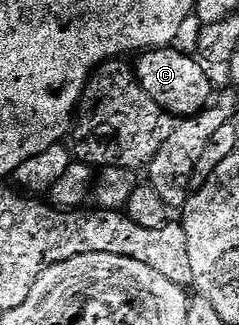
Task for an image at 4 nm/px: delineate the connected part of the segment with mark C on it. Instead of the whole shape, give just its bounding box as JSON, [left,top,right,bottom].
[135,47,215,119]

